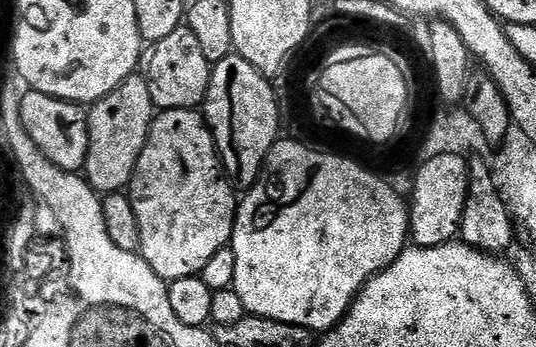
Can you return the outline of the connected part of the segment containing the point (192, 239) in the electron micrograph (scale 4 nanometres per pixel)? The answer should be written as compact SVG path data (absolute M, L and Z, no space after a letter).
M198 110L159 111L156 114L130 186L135 187L137 196L151 197L152 203L157 207L159 217L155 221L147 219L147 202L137 199L131 202L141 229L140 254L153 269L153 273L157 273L157 277L164 281L198 276L205 269L205 265L209 265L213 253L230 244L237 218L237 195L235 199L231 192L232 184L229 179L227 184L226 177L219 175L219 171L221 172L221 156L217 150L217 140L211 134L206 118Z

